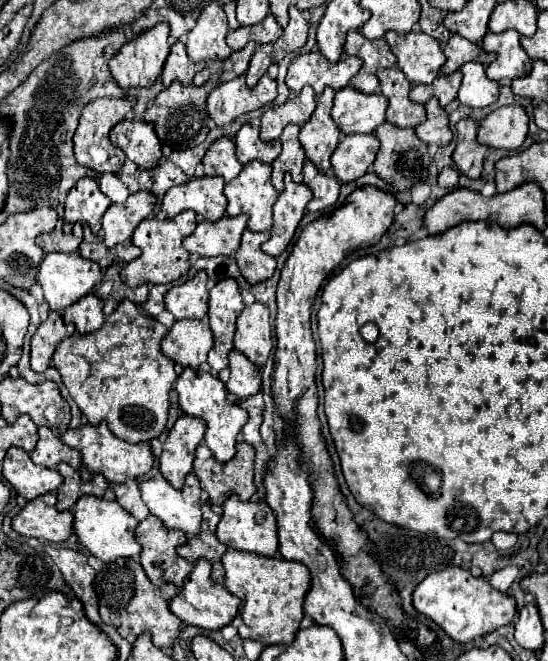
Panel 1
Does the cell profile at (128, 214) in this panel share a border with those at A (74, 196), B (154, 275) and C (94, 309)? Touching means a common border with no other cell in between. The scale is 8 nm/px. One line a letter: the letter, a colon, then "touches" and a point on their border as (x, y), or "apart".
A: touches (101, 218)
B: touches (137, 226)
C: apart

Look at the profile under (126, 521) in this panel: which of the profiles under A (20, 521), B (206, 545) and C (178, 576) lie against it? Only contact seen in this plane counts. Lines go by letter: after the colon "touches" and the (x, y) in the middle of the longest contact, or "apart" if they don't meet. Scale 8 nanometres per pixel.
A: touches (73, 520)
B: apart
C: touches (138, 540)

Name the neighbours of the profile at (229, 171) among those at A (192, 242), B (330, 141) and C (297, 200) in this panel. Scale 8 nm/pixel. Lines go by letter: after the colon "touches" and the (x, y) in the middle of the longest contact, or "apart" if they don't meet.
A: apart
B: apart
C: apart

